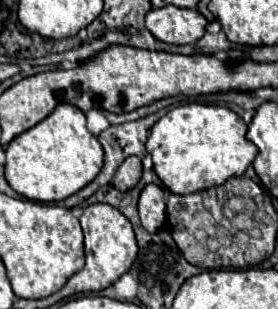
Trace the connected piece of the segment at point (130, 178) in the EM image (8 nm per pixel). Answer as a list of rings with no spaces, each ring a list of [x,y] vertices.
[[[128,156],[120,164],[118,172],[114,174],[114,184],[120,182],[120,184],[124,184],[130,190],[130,188],[134,188],[138,184],[140,176],[142,176],[142,162],[140,162],[140,158],[138,156]]]

